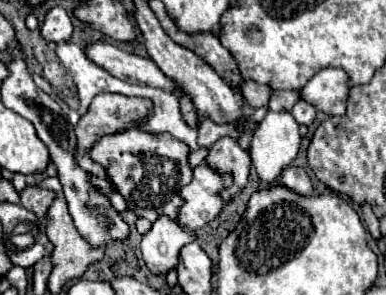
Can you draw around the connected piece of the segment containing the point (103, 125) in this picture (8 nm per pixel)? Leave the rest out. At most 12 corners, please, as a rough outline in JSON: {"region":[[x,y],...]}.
{"region":[[100,93],[76,125],[78,165],[106,179],[88,151],[152,115],[140,97]]}

